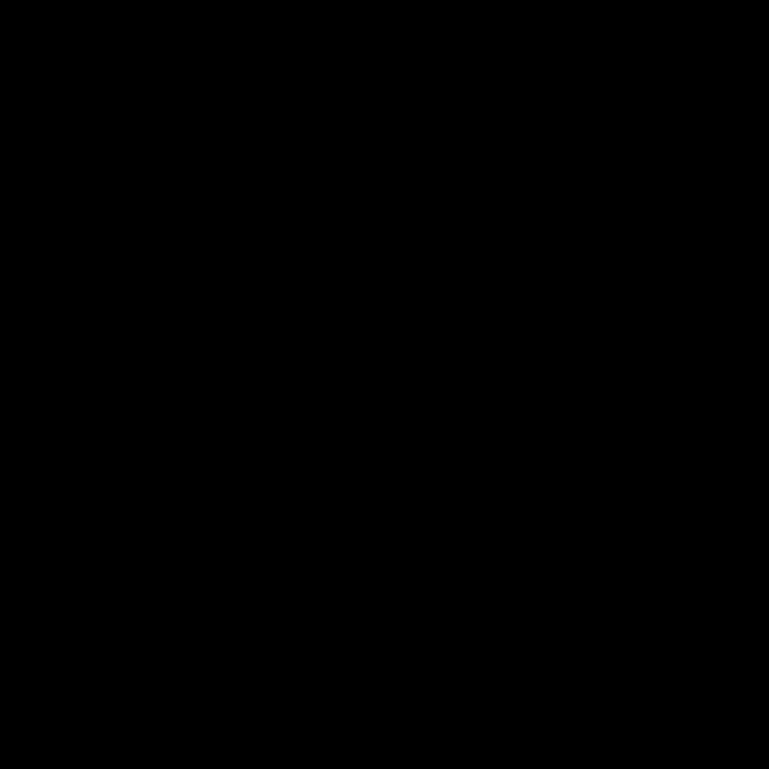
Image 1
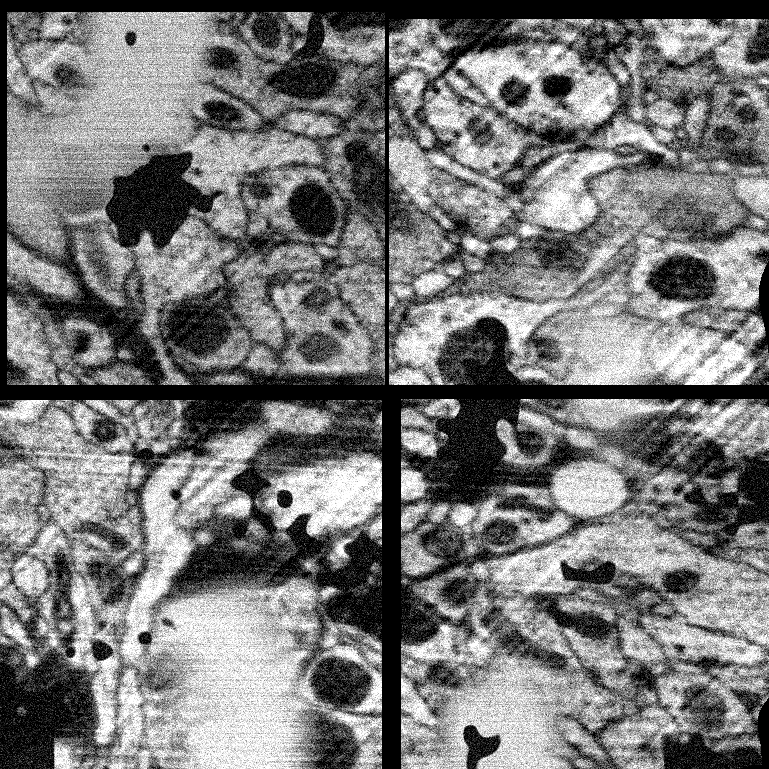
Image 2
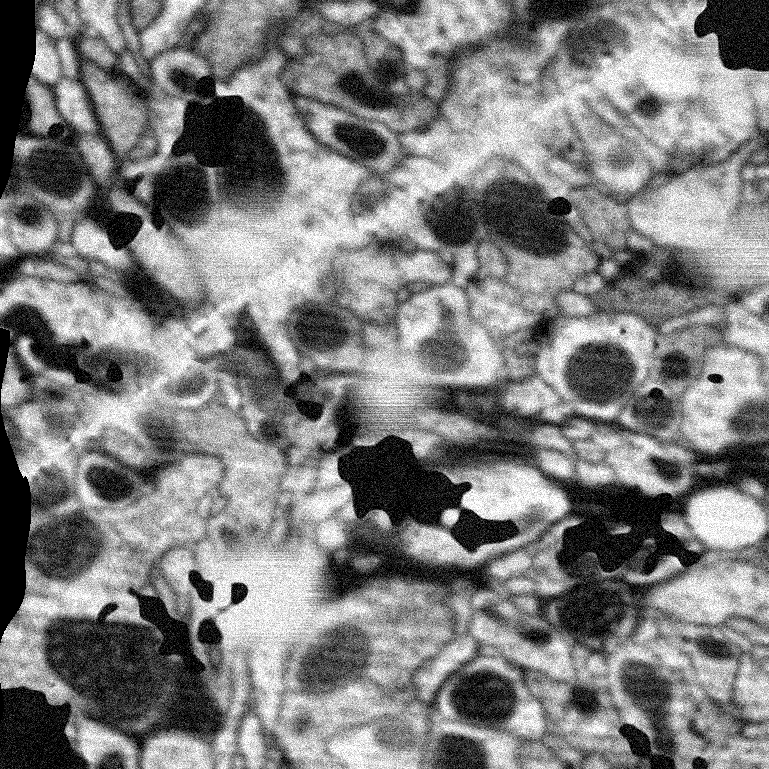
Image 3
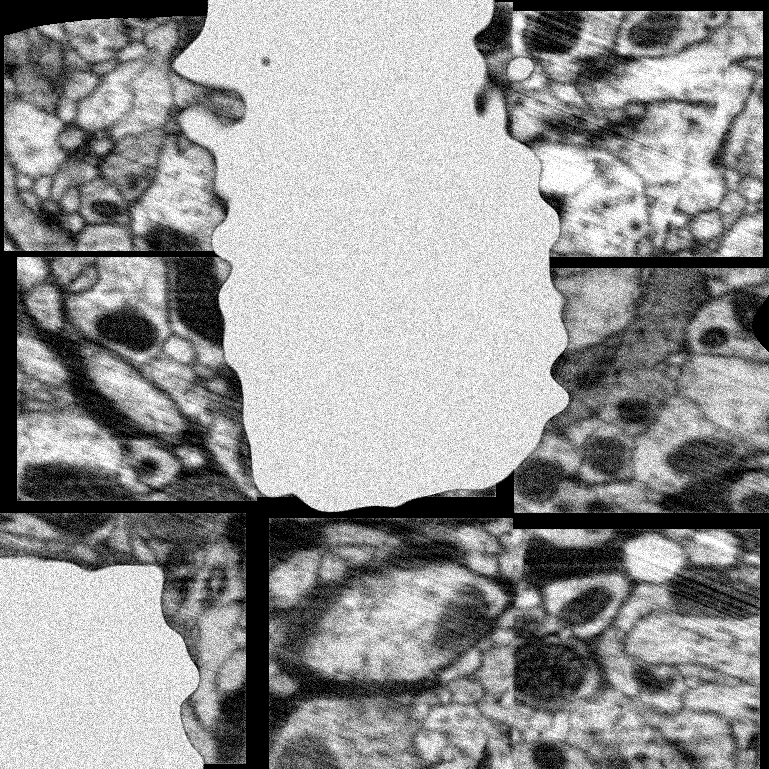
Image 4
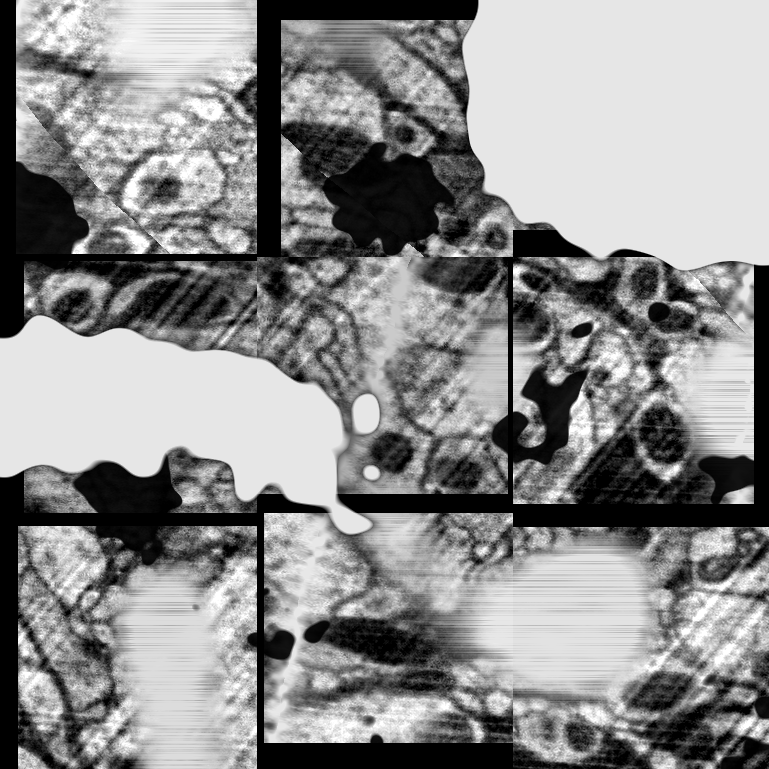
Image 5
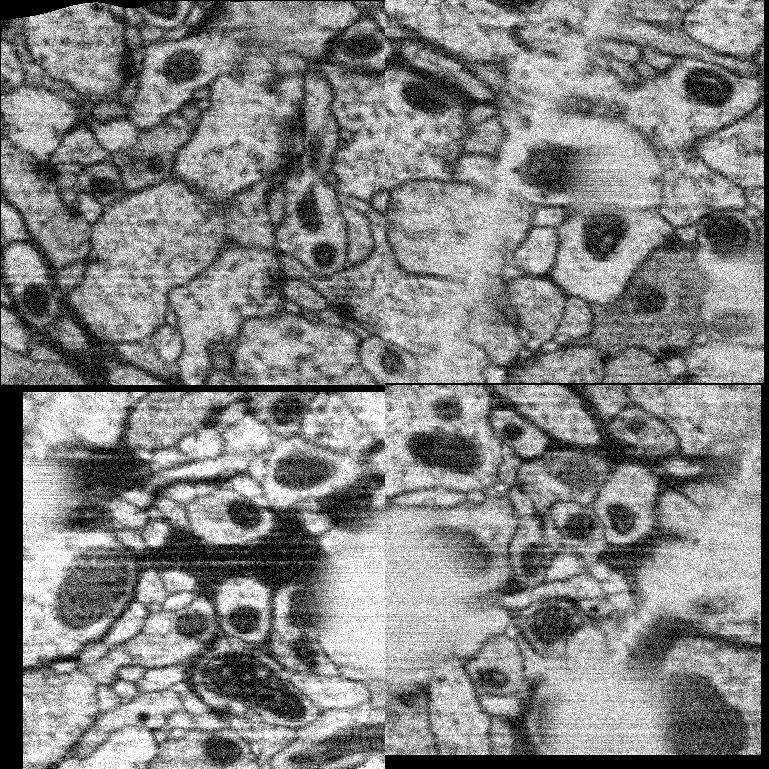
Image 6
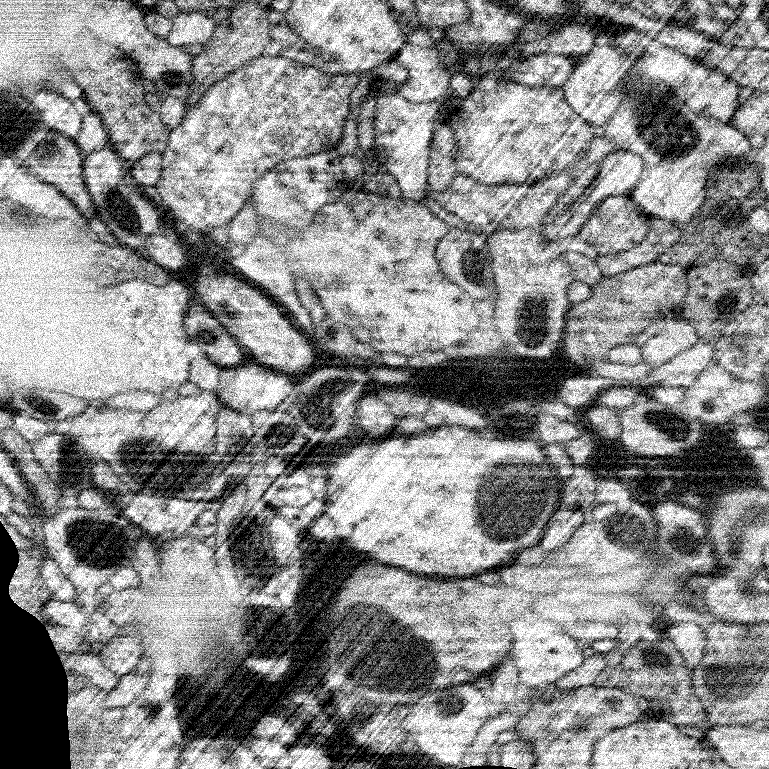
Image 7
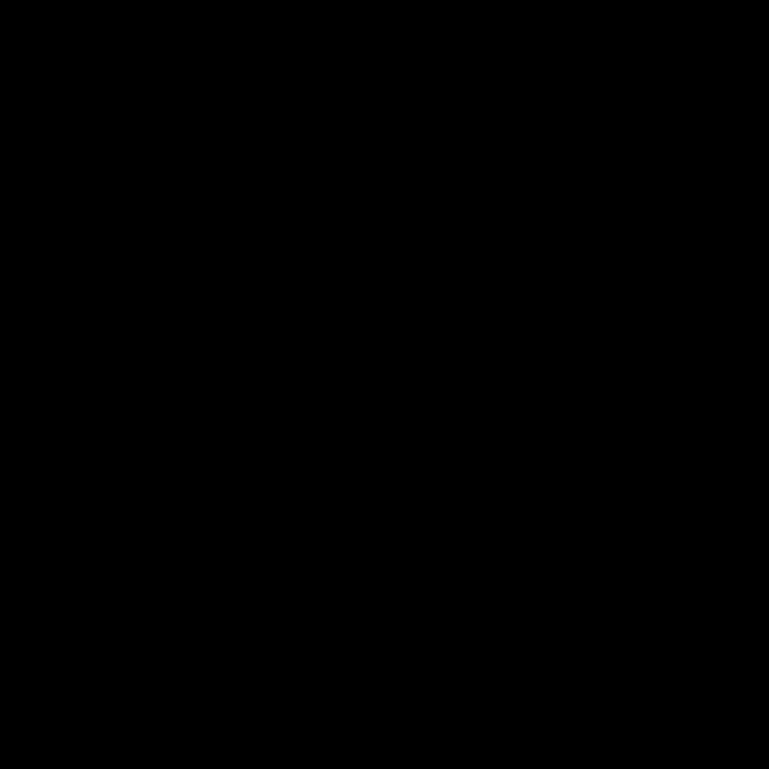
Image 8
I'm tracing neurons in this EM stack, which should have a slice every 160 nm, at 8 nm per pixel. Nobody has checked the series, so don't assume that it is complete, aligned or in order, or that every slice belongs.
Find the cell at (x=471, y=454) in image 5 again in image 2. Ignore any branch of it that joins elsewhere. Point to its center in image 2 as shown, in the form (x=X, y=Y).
(x=413, y=244)

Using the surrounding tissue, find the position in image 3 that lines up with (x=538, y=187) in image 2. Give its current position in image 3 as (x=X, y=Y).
(x=671, y=203)

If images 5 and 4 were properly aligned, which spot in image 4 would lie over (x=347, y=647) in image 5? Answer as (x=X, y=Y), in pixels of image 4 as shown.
(x=356, y=527)

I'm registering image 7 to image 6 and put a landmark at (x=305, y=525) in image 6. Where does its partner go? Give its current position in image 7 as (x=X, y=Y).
(x=733, y=435)

